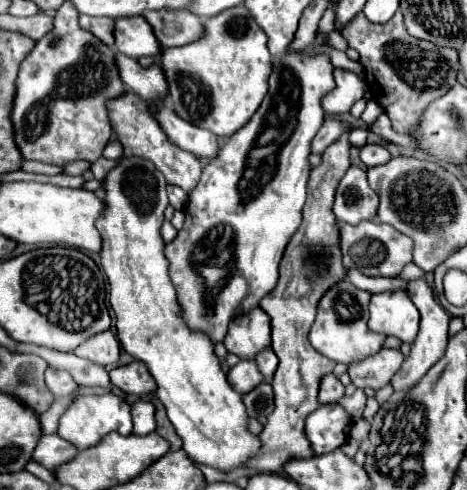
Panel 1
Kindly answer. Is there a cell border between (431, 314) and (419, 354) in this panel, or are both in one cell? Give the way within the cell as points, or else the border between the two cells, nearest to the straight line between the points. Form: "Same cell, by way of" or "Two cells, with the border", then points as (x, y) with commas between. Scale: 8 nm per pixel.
Same cell, by way of (424, 334)

